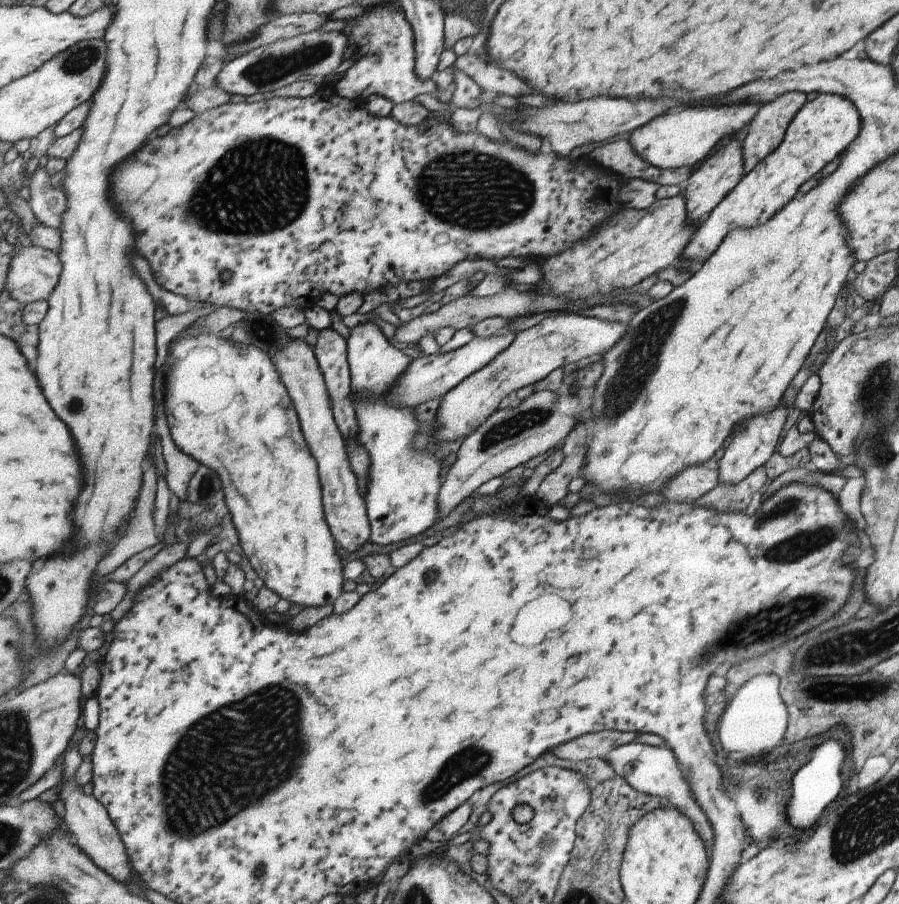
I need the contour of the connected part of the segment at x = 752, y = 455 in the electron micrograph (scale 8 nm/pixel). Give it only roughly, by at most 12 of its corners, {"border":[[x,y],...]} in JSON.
{"border":[[788,405],[747,419],[714,463],[718,484],[736,485],[777,446]]}

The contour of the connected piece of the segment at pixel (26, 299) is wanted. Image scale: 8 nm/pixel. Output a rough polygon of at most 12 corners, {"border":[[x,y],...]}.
{"border":[[26,240],[6,291],[25,305],[47,301],[61,280],[59,254]]}

